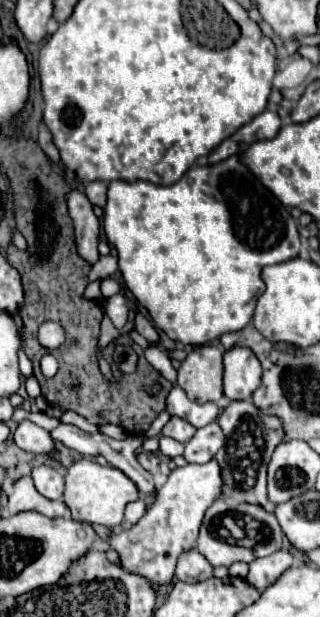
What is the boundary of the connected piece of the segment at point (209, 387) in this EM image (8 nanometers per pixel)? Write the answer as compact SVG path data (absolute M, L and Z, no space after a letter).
M196 346L178 368L178 386L190 400L218 402L222 394L222 348L218 370L218 346Z

